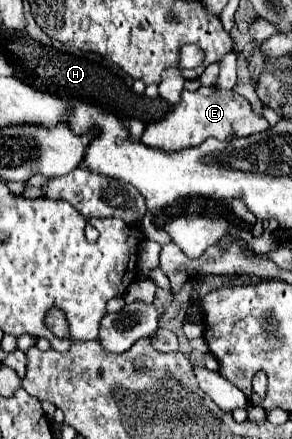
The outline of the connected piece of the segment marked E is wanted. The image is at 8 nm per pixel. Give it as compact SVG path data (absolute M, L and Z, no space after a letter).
M199 87L197 91L183 91L181 101L159 121L147 125L141 141L149 147L161 147L165 151L177 151L193 145L201 145L207 137L221 141L229 137L249 137L267 131L269 123L255 115L249 101L235 91L221 91L217 87Z

